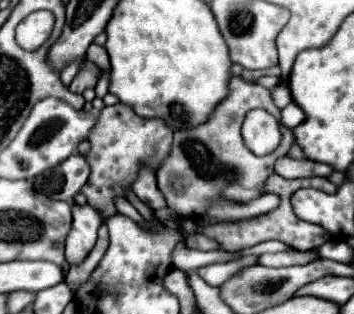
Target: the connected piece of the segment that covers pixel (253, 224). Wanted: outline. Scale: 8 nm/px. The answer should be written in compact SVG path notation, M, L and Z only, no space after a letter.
M272 172L272 176L268 176L268 184L264 184L264 192L262 194L276 194L280 198L280 206L268 214L250 218L250 220L240 220L240 222L218 222L218 224L210 224L210 226L202 226L198 228L198 234L212 238L218 242L218 246L222 250L230 250L230 252L238 252L244 248L252 248L260 242L266 240L280 240L286 246L292 246L296 250L312 250L322 246L328 240L328 234L324 228L304 222L300 220L290 206L290 196L298 190L298 188L316 188L322 192L336 192L336 186L332 182L328 182L326 178L300 178L300 180L284 180L280 174Z

